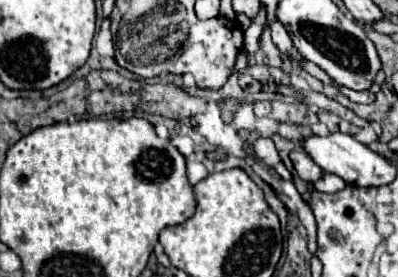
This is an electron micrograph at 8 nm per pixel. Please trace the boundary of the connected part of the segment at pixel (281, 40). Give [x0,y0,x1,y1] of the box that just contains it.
[270,19,302,59]

